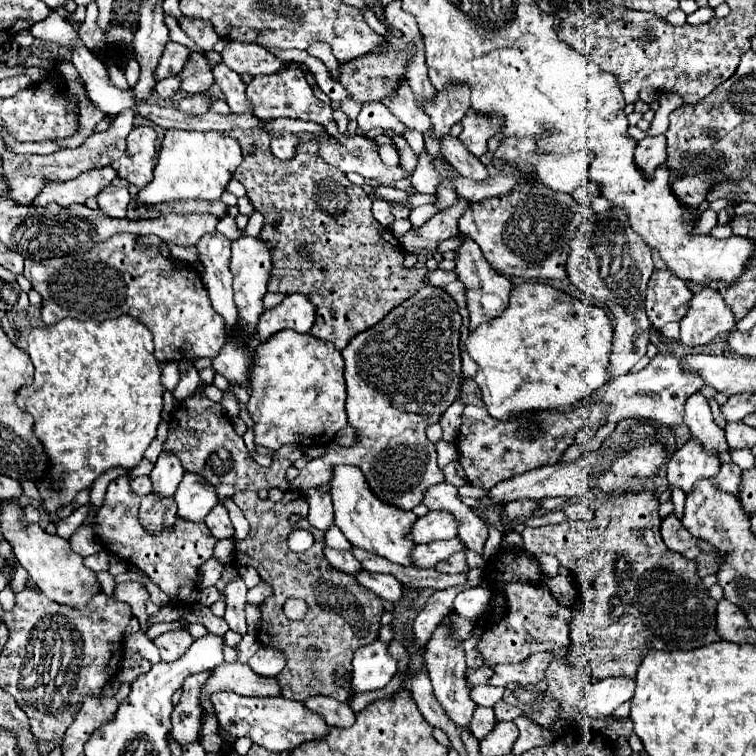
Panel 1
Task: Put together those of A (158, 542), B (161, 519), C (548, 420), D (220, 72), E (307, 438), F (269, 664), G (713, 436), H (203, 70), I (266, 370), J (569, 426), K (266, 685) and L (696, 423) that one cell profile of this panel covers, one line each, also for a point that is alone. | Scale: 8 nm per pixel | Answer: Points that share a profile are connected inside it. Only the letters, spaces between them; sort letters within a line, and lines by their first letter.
A
B
C J
D
E I
F
G L
H
K

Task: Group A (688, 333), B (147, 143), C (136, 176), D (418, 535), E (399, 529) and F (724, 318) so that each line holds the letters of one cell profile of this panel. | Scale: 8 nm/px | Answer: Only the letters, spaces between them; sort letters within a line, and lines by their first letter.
A F
B C
D
E

